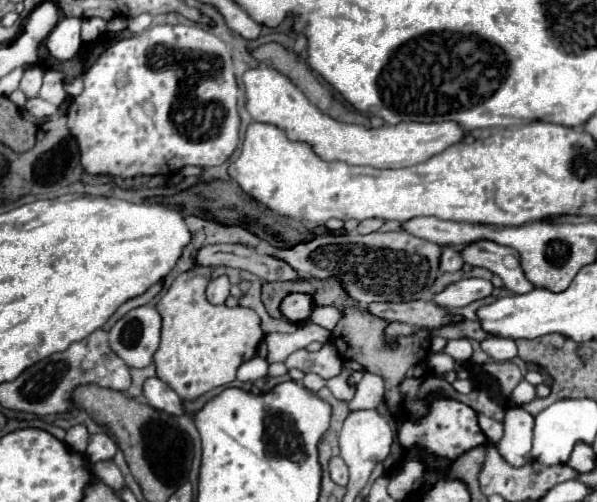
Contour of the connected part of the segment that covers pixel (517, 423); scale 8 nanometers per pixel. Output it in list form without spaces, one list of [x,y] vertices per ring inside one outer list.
[[[509,407],[505,411],[505,435],[497,443],[501,456],[513,467],[521,467],[531,459],[533,415],[523,407]]]

